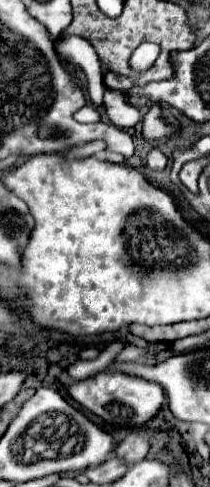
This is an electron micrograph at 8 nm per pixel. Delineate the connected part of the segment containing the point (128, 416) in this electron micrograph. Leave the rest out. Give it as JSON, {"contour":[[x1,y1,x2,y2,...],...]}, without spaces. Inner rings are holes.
{"contour":[[107,368,95,376,89,376,85,380,73,382,67,388,67,392,75,402,79,402,83,408,93,412,95,416,103,418,109,424,127,426,127,428,145,424,167,402,165,394,157,382,151,382,151,380,145,380,145,378,139,378,133,374,125,374,119,370,111,370,111,368]]}

